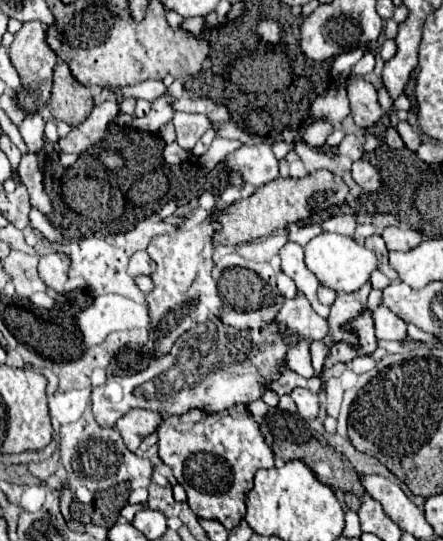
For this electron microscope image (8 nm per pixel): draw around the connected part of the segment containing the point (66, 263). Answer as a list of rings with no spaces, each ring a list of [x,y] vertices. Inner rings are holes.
[[[52,252],[40,258],[40,278],[56,292],[64,292],[64,284],[68,280],[68,270],[70,270],[70,256]]]

